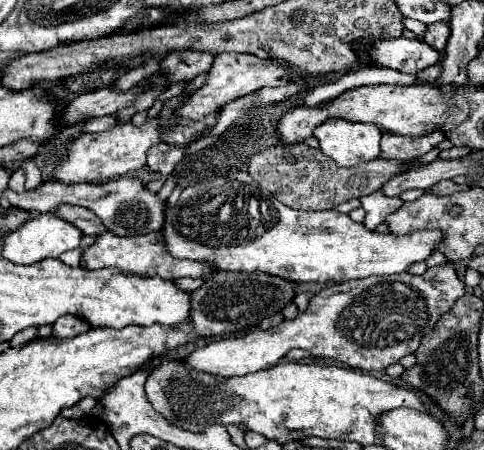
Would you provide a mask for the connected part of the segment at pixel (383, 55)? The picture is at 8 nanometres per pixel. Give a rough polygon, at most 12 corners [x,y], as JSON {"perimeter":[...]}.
{"perimeter":[[419,39],[365,47],[375,65],[419,73],[443,59]]}

